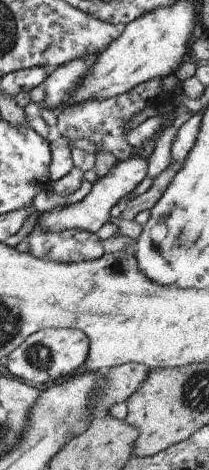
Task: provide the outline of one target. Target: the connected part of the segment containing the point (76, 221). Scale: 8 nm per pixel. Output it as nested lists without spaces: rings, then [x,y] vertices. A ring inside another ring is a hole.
[[[134,154],[126,161],[120,161],[100,179],[96,179],[96,182],[92,184],[92,189],[88,195],[78,203],[73,205],[66,205],[66,207],[60,207],[52,209],[52,211],[46,211],[40,213],[36,224],[38,227],[42,227],[44,231],[62,231],[62,229],[80,229],[86,232],[95,233],[102,225],[107,223],[109,219],[109,212],[114,207],[118,199],[126,197],[132,189],[134,189],[142,179],[146,176],[147,171],[147,159],[143,158],[141,154]]]

